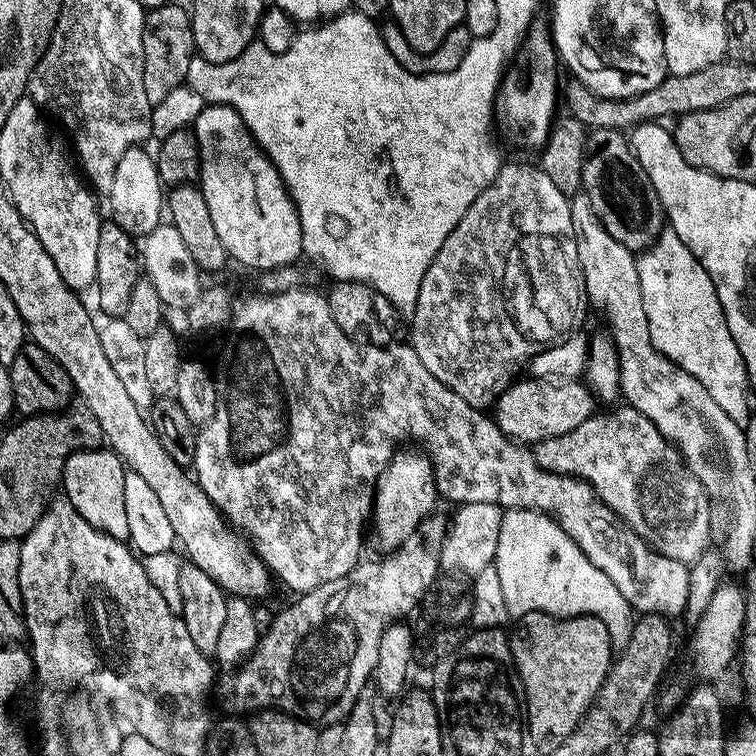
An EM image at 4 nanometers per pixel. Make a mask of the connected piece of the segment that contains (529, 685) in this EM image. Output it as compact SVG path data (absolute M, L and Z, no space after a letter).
M531 612L519 617L516 629L511 629L512 661L520 675L520 687L526 701L528 728L537 749L551 750L579 726L598 695L608 671L614 663L614 649L610 630L593 616L548 616L545 612Z

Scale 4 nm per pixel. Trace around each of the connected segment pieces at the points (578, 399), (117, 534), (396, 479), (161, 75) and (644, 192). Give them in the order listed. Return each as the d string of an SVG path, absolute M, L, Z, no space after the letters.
M564 378L559 382L555 379L527 379L517 379L509 384L494 405L494 423L509 440L525 446L535 446L551 436L570 434L574 426L582 426L582 422L586 422L597 411L598 404L593 392L579 379Z
M101 446L99 448L87 448L81 452L70 454L66 458L62 473L62 485L64 484L63 499L68 500L70 506L74 506L74 510L78 510L78 514L82 514L82 518L86 518L86 522L90 526L94 526L94 530L98 530L115 540L122 541L127 541L130 534L130 526L126 519L125 471L126 465L120 459L120 455L107 446Z
M403 452L393 453L382 474L379 476L373 495L372 527L376 540L384 550L393 550L410 538L417 526L435 511L439 492L433 474L432 461L424 453Z
M166 2L157 8L149 8L144 13L142 30L144 61L142 62L142 90L146 90L149 105L162 102L170 90L181 87L188 79L190 62L196 52L192 33L192 18L187 7Z
M600 128L589 131L584 151L582 192L590 198L590 206L594 206L594 214L598 214L602 226L606 226L606 234L622 242L622 246L634 254L643 252L665 231L662 202L623 131Z

